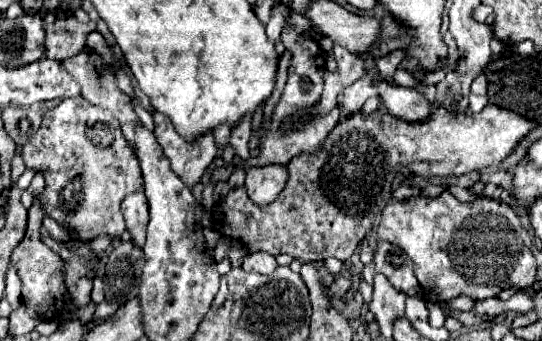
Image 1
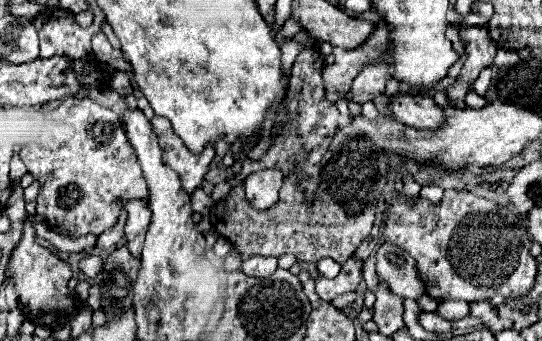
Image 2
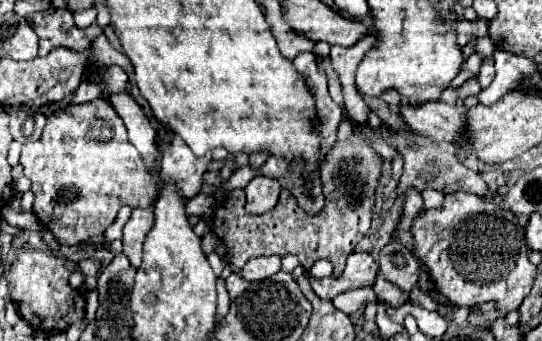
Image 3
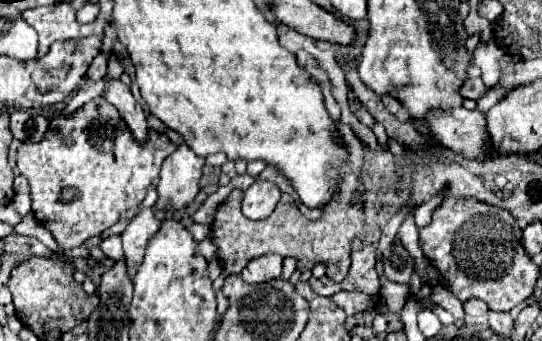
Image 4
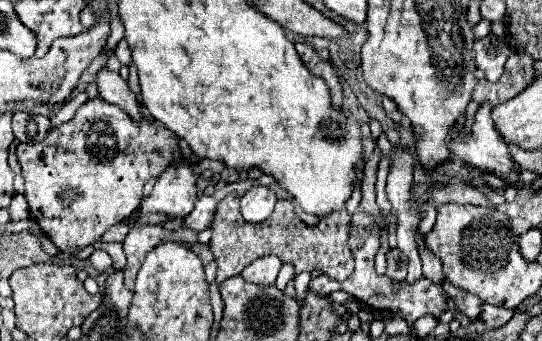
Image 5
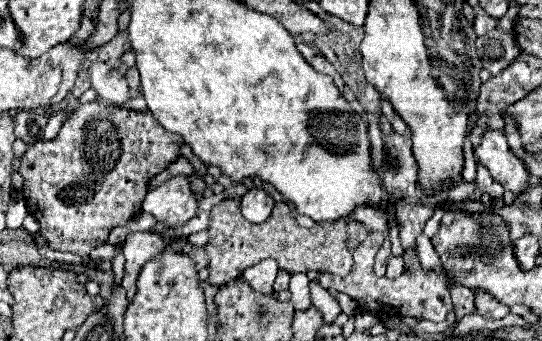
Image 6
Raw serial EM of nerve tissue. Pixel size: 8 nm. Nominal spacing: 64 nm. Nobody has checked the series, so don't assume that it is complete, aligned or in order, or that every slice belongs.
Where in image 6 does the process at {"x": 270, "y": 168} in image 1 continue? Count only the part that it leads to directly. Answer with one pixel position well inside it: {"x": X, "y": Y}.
{"x": 257, "y": 205}

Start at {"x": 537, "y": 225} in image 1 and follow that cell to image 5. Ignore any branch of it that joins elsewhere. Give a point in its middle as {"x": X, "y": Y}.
{"x": 530, "y": 244}

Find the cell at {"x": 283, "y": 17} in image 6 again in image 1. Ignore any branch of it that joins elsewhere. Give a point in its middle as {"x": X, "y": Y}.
{"x": 356, "y": 34}

